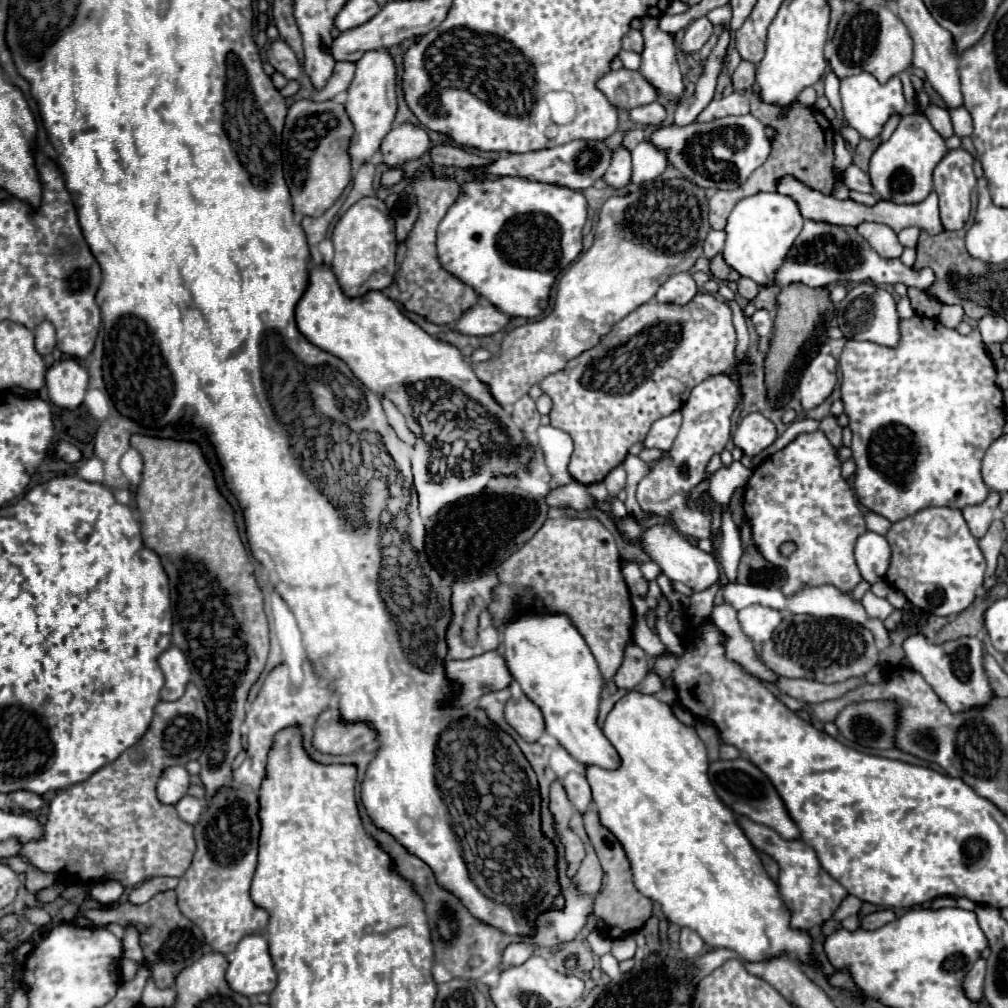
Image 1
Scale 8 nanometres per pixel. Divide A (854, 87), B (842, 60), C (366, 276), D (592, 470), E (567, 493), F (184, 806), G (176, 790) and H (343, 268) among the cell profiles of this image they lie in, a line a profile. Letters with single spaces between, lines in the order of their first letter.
A
B
C H
D
E
F
G

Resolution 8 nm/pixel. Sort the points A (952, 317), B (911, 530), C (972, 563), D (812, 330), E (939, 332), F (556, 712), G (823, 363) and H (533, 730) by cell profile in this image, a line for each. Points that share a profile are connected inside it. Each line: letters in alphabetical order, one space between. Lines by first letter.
A
B C
D
E
F
G
H

